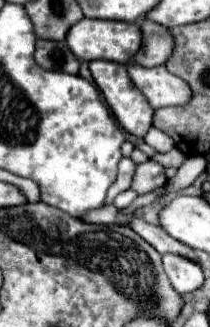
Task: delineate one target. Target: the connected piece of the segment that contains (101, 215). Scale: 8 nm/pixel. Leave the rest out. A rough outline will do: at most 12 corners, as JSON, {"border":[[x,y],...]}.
{"border":[[115,205],[91,209],[87,223],[117,223]]}

